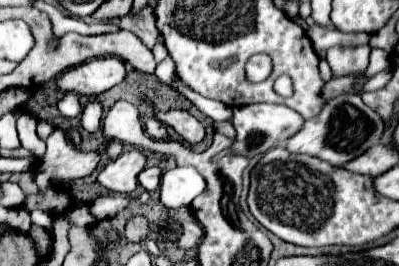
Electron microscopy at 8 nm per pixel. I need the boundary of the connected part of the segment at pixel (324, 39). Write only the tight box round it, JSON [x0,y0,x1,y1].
[306,24,369,53]

